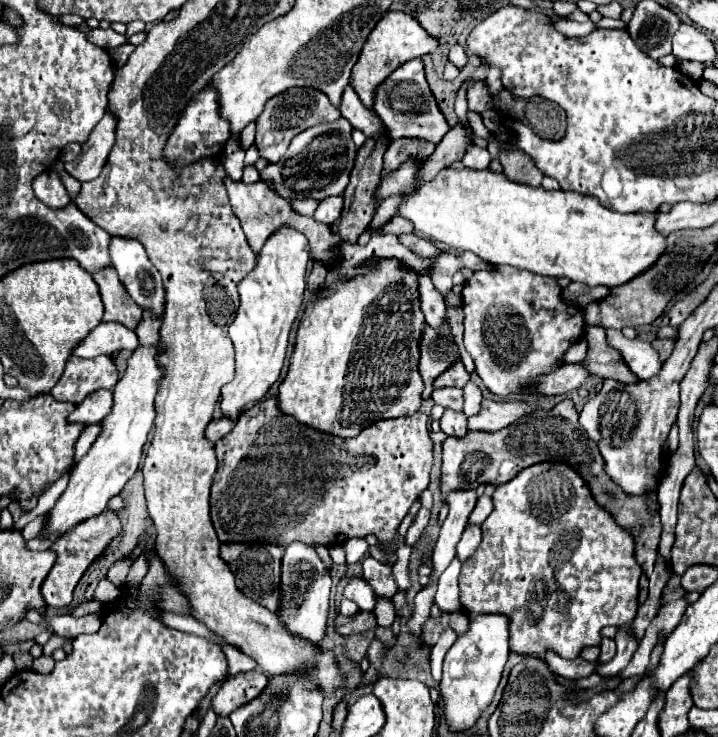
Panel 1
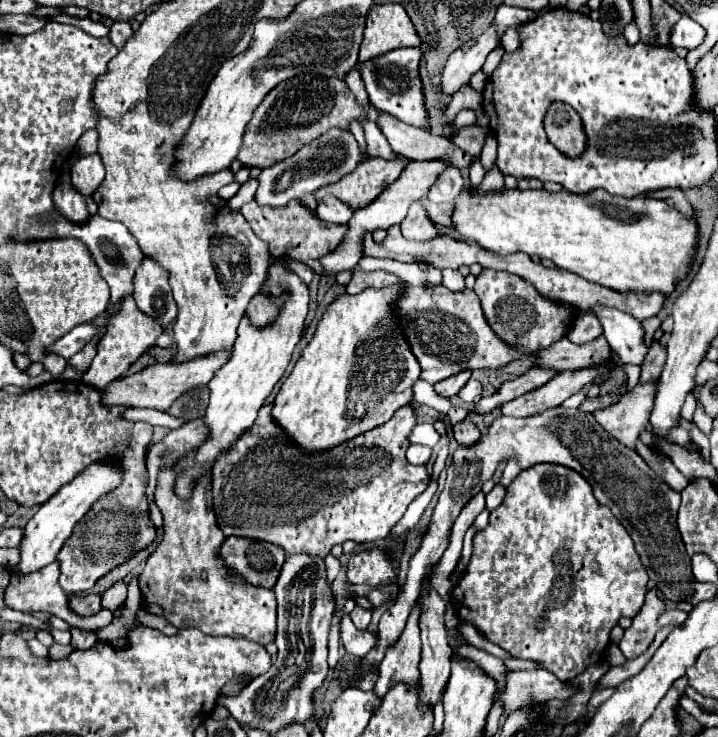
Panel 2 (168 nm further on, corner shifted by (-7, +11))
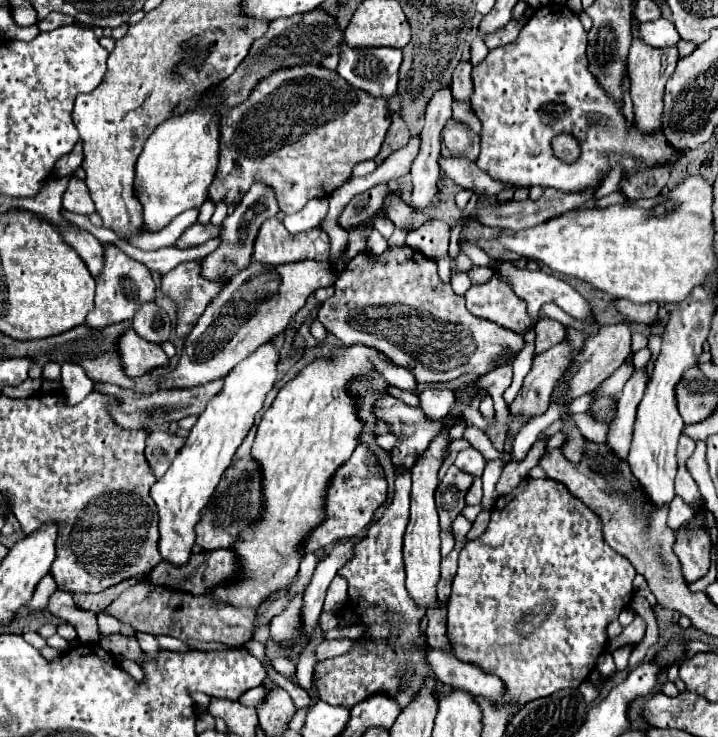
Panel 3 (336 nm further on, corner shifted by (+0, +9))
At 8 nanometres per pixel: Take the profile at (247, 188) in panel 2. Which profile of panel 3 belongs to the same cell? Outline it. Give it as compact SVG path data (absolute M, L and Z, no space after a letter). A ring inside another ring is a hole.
M196 223L196 225L188 227L188 229L182 233L182 237L174 243L174 247L176 247L176 249L196 247L196 245L202 245L202 243L206 243L208 239L216 237L218 233L220 233L220 227L214 227L212 223L208 223L206 227L202 227L200 223Z

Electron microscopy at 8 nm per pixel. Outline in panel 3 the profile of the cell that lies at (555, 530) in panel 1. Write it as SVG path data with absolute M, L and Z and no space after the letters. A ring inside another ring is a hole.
M524 477L520 485L510 493L510 497L506 495L496 501L486 531L478 539L468 541L460 551L458 571L454 575L452 595L448 599L448 637L452 643L454 655L458 659L464 659L464 663L476 663L476 667L484 667L484 671L492 671L492 675L496 675L504 683L504 691L508 691L508 699L520 705L526 705L540 697L548 697L560 689L578 687L596 667L596 659L606 651L606 641L608 641L606 627L610 625L610 621L618 619L624 607L628 607L632 599L634 577L636 577L636 569L632 567L632 563L628 563L628 559L624 559L604 541L602 523L594 511L584 507L580 499L570 495L570 491L554 479Z

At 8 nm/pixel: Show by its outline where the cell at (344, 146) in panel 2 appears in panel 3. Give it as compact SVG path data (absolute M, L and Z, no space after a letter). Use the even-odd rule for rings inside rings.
M254 183L252 189L248 191L248 195L242 199L242 203L234 209L234 213L230 213L224 223L222 223L222 231L218 235L220 239L220 247L216 251L212 251L210 255L206 255L204 259L200 259L200 275L204 275L204 279L212 279L212 281L222 281L226 275L228 265L236 265L240 271L244 267L250 265L252 261L252 251L254 251L254 239L260 231L260 225L274 217L278 213L278 203L276 197L272 193L270 187L262 185L262 183Z

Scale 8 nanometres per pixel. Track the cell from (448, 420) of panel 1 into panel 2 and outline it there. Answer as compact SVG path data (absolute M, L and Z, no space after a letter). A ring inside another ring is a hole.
M463 419L463 421L453 425L453 437L459 445L473 445L479 441L481 431L471 419Z

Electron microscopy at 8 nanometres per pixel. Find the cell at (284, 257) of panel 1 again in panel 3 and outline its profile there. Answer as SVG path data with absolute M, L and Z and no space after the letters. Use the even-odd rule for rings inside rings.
M272 341L264 343L248 359L244 359L240 367L236 367L224 379L224 389L202 411L184 447L172 461L172 467L166 471L162 479L156 481L156 485L152 485L150 491L160 513L158 551L164 561L172 565L188 563L192 555L192 545L196 541L196 525L200 521L200 513L208 505L222 473L232 463L236 449L252 429L256 413L262 409L268 391L274 387L278 361L280 355Z

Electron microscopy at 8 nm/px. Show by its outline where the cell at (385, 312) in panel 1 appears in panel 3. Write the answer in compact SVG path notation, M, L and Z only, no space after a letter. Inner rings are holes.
M364 345L334 349L330 359L312 361L288 381L272 407L264 413L250 455L260 463L266 507L262 507L260 519L250 523L230 547L236 551L236 559L240 559L242 565L240 579L236 579L238 583L210 591L214 601L256 609L270 595L288 587L296 577L304 557L306 535L326 519L324 495L330 481L350 459L362 431L354 409L356 399L346 393L346 383L374 369L366 361L366 357L372 355L378 355L378 351Z

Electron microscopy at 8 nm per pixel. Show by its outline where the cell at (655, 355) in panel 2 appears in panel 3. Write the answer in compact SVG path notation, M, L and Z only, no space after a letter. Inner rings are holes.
M634 371L634 375L624 385L622 397L618 399L616 417L608 425L608 439L604 445L612 453L620 455L620 459L628 457L628 449L630 449L630 441L632 441L632 427L634 427L634 419L636 419L636 407L644 395L646 383L648 383L646 371Z

